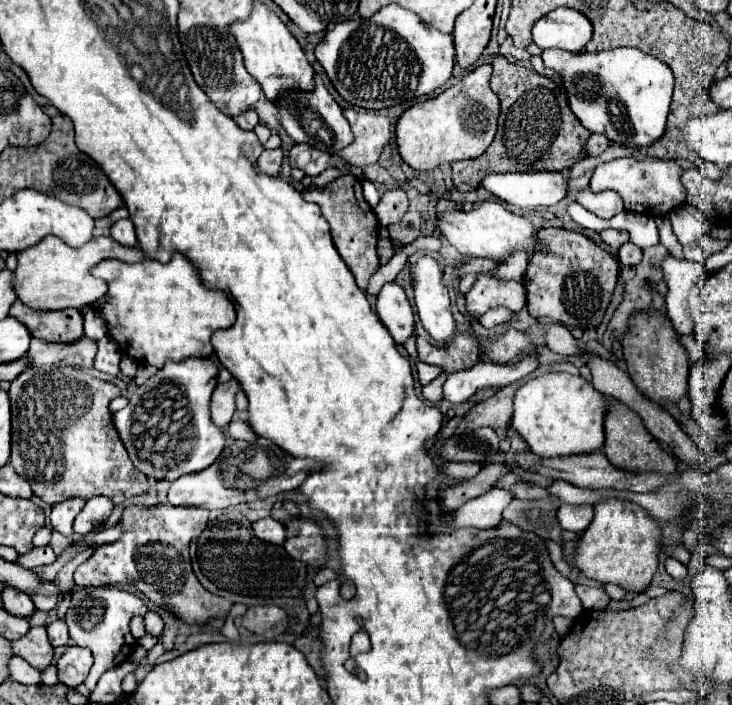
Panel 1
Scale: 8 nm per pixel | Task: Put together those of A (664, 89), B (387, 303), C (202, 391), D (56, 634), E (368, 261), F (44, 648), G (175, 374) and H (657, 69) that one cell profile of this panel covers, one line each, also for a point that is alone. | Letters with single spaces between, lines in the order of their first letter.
A H
B
C G
D
E
F

